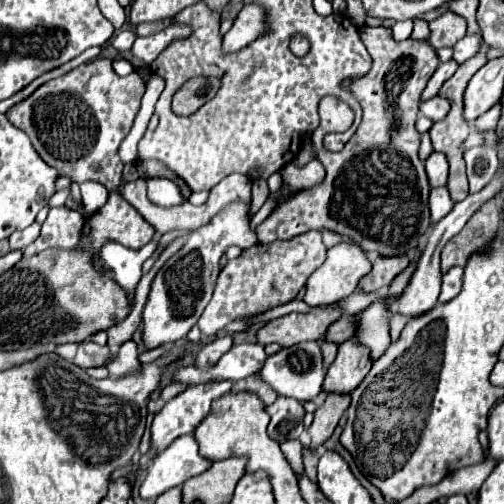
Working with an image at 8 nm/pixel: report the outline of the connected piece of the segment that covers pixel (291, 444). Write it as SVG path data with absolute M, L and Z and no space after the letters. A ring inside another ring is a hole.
M287 440L287 442L281 442L279 446L281 446L281 452L285 454L287 462L291 464L293 472L301 474L303 472L303 458L301 458L303 446L301 446L301 442L299 440Z

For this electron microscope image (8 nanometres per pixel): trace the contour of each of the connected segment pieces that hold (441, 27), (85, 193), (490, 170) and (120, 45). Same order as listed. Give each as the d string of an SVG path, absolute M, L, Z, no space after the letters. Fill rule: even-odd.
M451 10L445 12L441 18L433 20L429 24L431 28L431 36L429 36L429 42L431 46L437 50L437 48L445 48L445 46L455 46L455 42L459 38L465 36L465 30L467 30L467 22L463 22L463 18L459 18L457 14L453 14Z
M85 182L85 184L81 184L81 196L83 196L83 216L89 216L107 202L109 194L99 184Z
M493 146L469 148L465 152L465 162L467 162L467 178L469 178L471 194L475 194L483 186L487 186L493 180L497 166L499 166Z
M123 30L123 32L119 32L119 34L113 38L111 44L113 44L115 50L119 50L119 52L127 52L127 50L131 50L133 42L135 42L135 34L133 34L131 30Z

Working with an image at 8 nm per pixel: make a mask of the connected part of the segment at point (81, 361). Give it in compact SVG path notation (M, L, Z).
M91 340L81 342L77 356L75 356L75 366L79 368L93 368L93 366L107 366L111 362L111 358L115 358L111 354L111 350L107 346L99 346Z

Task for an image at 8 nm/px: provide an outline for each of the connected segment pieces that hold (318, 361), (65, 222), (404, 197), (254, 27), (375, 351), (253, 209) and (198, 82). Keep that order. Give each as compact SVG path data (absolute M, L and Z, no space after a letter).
M299 342L295 346L291 346L289 350L283 348L277 354L269 356L265 360L263 370L259 372L259 376L279 394L279 396L289 396L295 398L299 402L309 402L313 400L317 394L323 392L323 378L325 378L325 368L323 368L323 356L321 356L321 348L317 342Z
M51 208L41 236L25 248L25 258L33 256L45 248L75 248L79 244L79 230L83 228L83 216L79 211L68 208Z
M361 28L361 40L373 58L373 66L367 76L359 82L351 82L351 90L363 108L363 120L359 124L357 136L341 152L329 152L321 146L321 140L313 140L313 154L325 168L325 178L313 188L301 190L293 198L285 200L275 208L259 226L257 238L261 244L271 244L275 240L291 240L309 230L331 230L341 236L351 238L365 252L377 252L381 256L413 256L419 238L427 232L429 218L429 182L425 168L417 156L421 134L415 128L419 112L419 94L427 84L427 78L437 70L439 60L429 42L417 42L407 38L403 42L393 40L389 28Z
M245 4L233 28L223 38L225 52L237 52L255 42L265 32L265 10L261 4Z
M385 298L371 304L359 320L359 330L355 334L355 340L371 350L373 360L377 360L383 350L387 350L391 338L389 338L389 320L391 320L391 308L387 308Z
M258 179L253 181L253 183L251 191L252 200L249 212L250 218L259 210L259 208L261 208L270 195L266 180Z
M195 76L187 80L173 96L173 110L179 116L189 116L209 102L219 90L219 78Z

